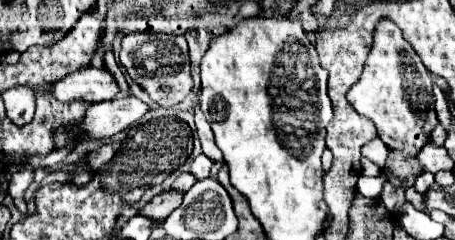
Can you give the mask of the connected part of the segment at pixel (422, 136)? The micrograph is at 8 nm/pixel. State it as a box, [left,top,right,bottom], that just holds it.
[348,18,436,188]

